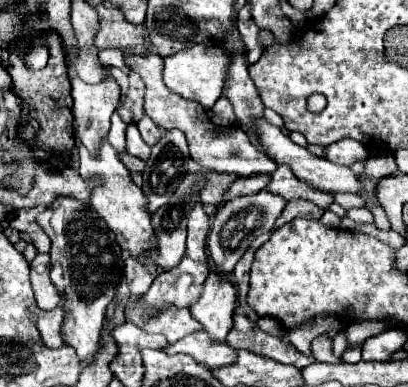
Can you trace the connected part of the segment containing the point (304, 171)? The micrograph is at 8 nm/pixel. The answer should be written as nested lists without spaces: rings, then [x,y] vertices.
[[[262,117],[262,119],[254,119],[254,131],[258,133],[260,143],[264,145],[266,153],[268,153],[278,165],[290,165],[292,171],[294,171],[294,175],[296,175],[300,181],[306,181],[308,185],[312,185],[312,187],[316,187],[316,189],[320,189],[320,191],[330,191],[330,193],[362,193],[362,195],[366,195],[366,197],[368,197],[368,209],[370,209],[372,215],[374,215],[374,225],[376,225],[378,229],[384,229],[384,231],[390,229],[390,223],[388,223],[388,219],[386,219],[384,209],[374,201],[374,195],[368,195],[368,193],[362,191],[362,183],[358,181],[358,177],[356,177],[348,167],[334,165],[334,163],[328,161],[328,159],[322,159],[322,157],[312,155],[306,147],[300,147],[300,145],[292,143],[290,137],[286,137],[278,127],[274,127],[274,125],[270,125],[268,121],[264,121],[264,117]]]

